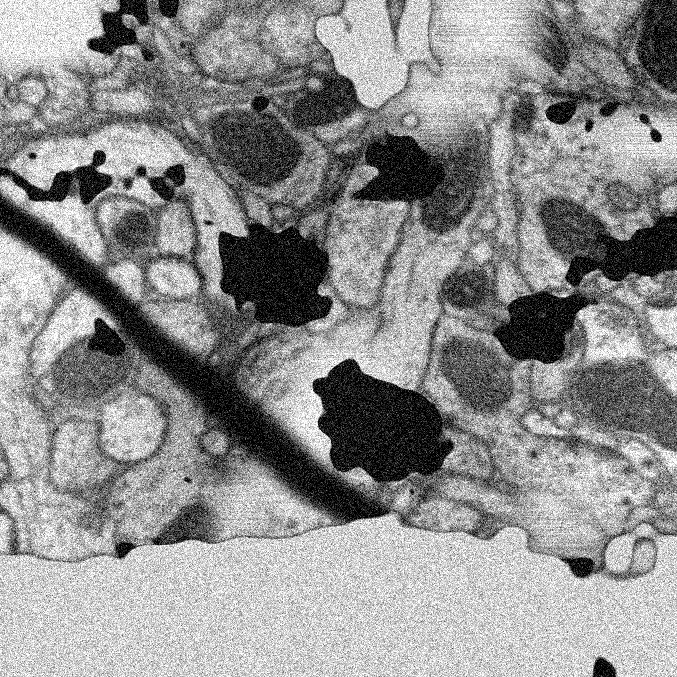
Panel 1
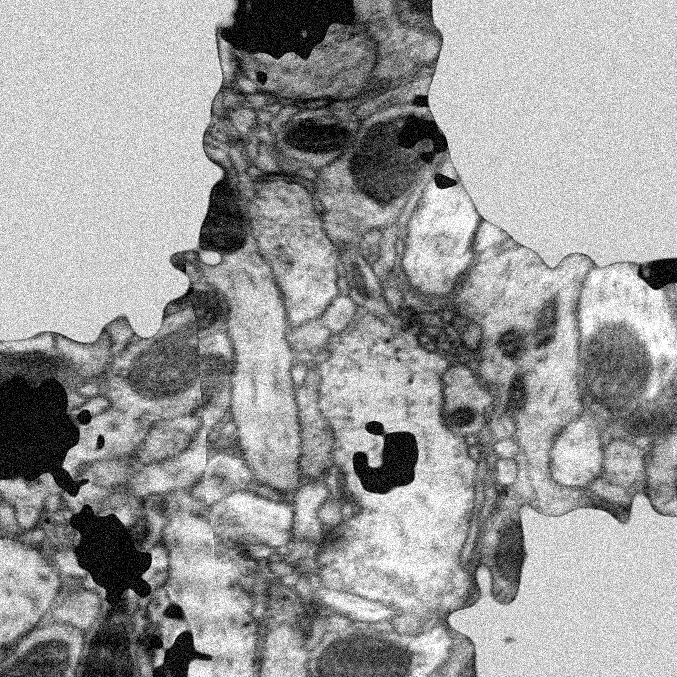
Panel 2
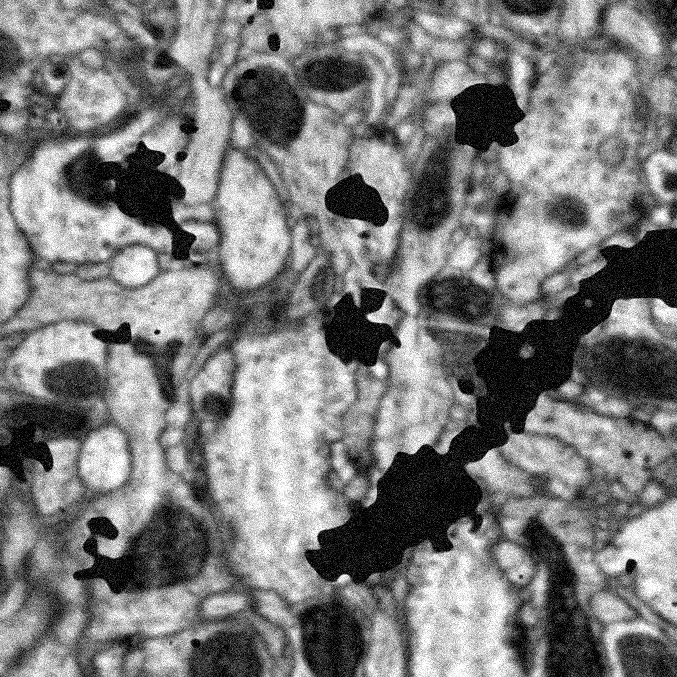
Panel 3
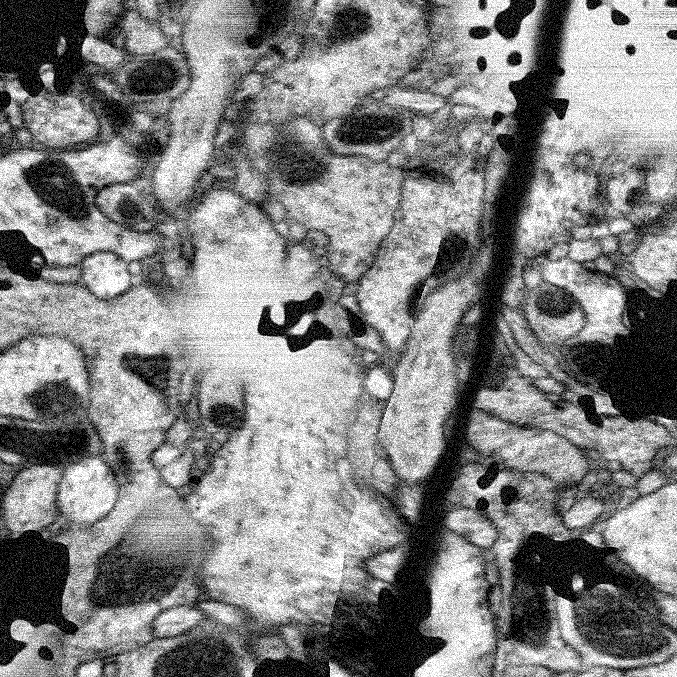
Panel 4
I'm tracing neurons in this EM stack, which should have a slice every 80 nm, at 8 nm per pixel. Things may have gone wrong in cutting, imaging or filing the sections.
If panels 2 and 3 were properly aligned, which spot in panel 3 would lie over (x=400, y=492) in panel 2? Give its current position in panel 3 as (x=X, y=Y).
(x=287, y=470)

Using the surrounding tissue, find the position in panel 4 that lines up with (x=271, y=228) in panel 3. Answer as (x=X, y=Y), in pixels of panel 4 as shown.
(x=256, y=241)

